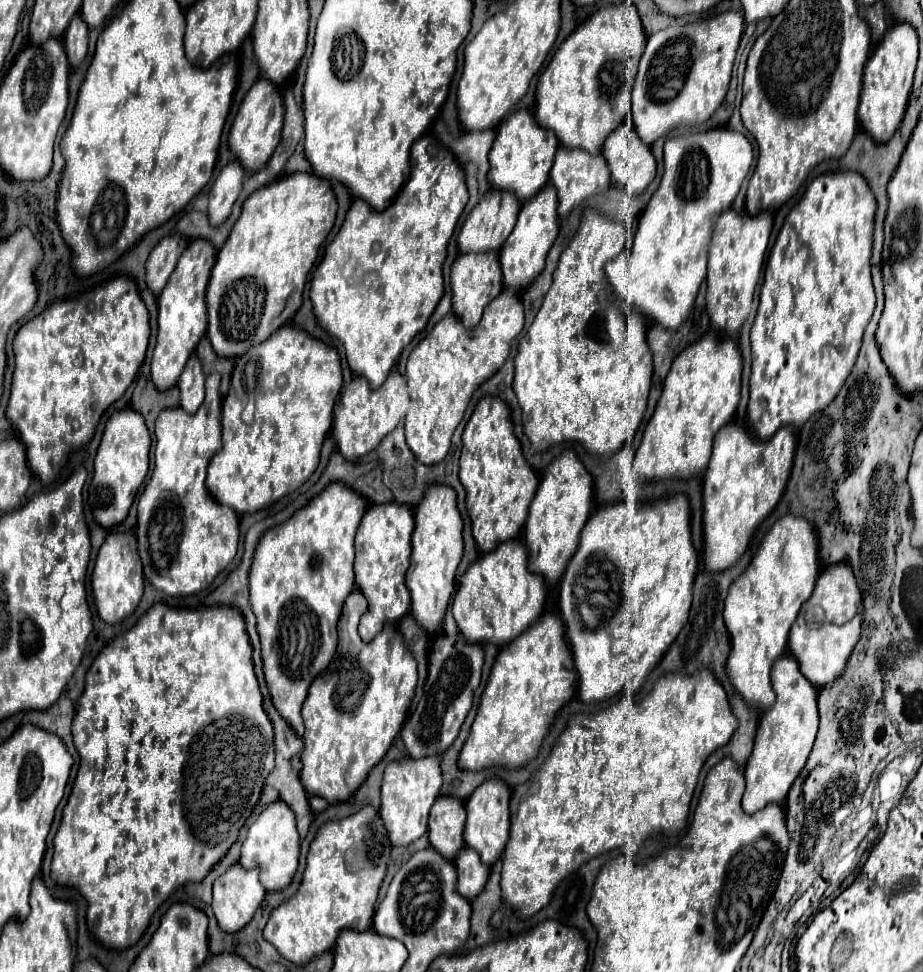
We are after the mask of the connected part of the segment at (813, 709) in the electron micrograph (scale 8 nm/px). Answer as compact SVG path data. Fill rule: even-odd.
M781 656L773 670L771 670L773 690L777 694L777 702L761 714L755 748L747 760L745 768L745 796L743 796L743 810L747 814L755 814L765 804L777 802L781 804L803 770L811 746L815 742L817 726L819 726L819 712L817 712L817 690L811 686L809 680L799 670L799 664L793 656Z

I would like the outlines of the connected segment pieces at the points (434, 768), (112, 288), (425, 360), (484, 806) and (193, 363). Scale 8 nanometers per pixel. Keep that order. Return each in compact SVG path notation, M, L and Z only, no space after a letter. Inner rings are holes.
M435 756L421 760L407 758L403 762L391 762L385 768L379 816L393 846L409 846L427 832L429 810L439 796L439 788L441 788L441 768L439 758Z
M123 276L107 282L93 294L91 302L57 300L49 304L41 316L35 316L19 328L13 340L15 372L11 384L11 398L7 404L7 418L17 428L27 450L29 468L45 484L53 482L65 466L71 452L83 448L95 434L95 426L103 412L119 400L135 380L145 350L149 344L149 314L133 284Z
M503 290L489 308L473 334L469 334L457 316L447 314L435 328L413 348L407 360L407 384L411 406L405 418L405 436L411 452L421 464L441 462L449 448L451 436L461 422L473 392L491 378L507 360L511 342L523 330L523 304L513 290Z
M497 778L485 780L465 802L467 808L467 820L465 820L465 846L473 848L485 866L493 866L507 844L509 836L509 800L511 800L511 788Z
M193 354L177 382L177 386L181 390L181 408L187 410L189 414L197 412L203 402L203 394L205 394L203 384L205 384L205 374L203 374L199 358Z

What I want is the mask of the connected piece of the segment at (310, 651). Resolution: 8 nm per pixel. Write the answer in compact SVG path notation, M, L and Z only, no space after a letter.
M333 482L307 506L297 510L287 522L267 530L259 540L253 556L249 590L251 606L257 616L257 632L261 638L261 658L267 688L271 692L275 708L299 736L303 736L305 732L301 720L301 706L305 702L309 684L329 666L337 648L337 622L355 580L353 540L365 508L367 500L363 496L359 496L355 490L347 488L341 482Z

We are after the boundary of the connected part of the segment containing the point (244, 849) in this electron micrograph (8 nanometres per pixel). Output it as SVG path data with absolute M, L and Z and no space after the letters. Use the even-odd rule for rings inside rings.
M277 800L273 804L269 804L261 816L251 824L249 832L247 832L247 840L241 846L241 866L251 870L251 868L259 868L261 870L261 884L269 890L269 892L277 892L283 890L291 884L297 866L299 866L299 832L295 828L295 814L293 810Z

